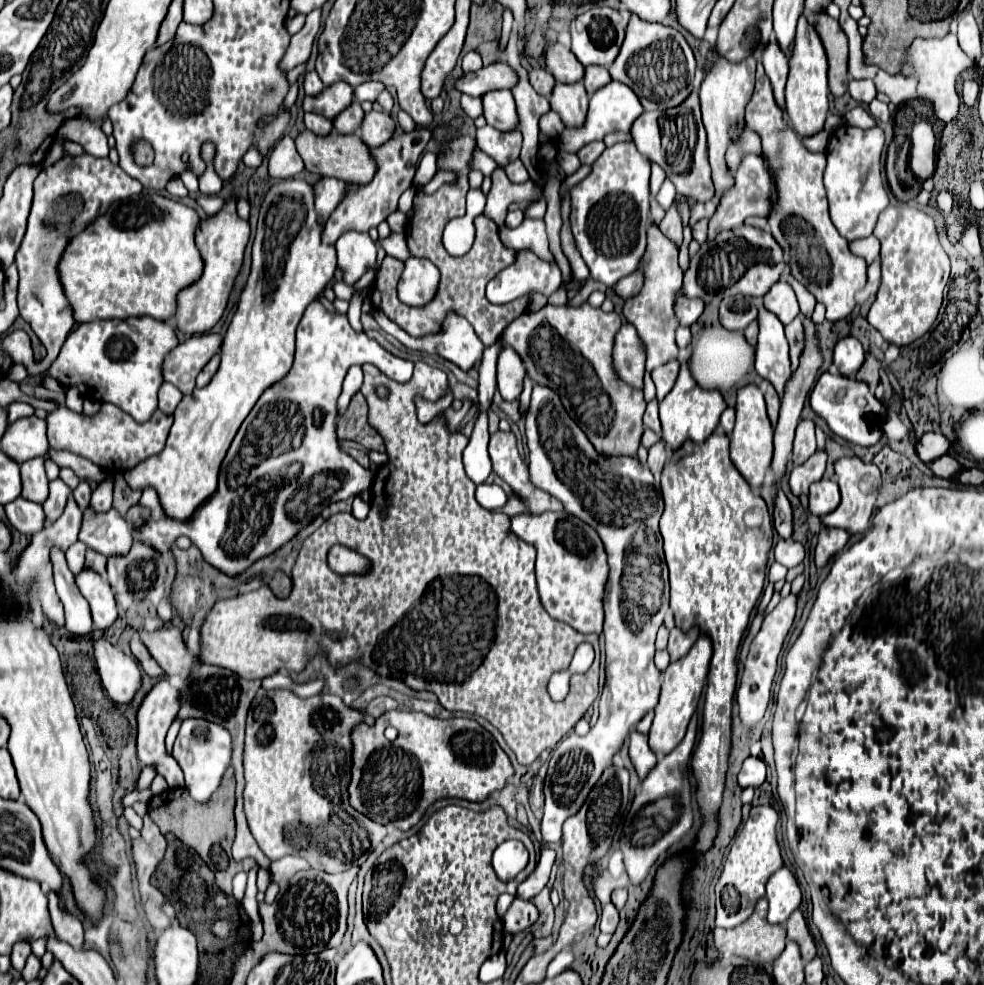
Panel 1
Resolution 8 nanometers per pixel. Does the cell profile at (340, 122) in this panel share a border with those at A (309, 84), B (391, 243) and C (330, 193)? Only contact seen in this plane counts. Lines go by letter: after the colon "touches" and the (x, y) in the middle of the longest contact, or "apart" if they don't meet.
A: apart
B: apart
C: apart

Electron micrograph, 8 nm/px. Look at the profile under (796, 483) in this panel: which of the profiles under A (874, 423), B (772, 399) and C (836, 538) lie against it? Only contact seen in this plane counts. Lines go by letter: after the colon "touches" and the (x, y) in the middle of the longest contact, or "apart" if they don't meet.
A: apart
B: apart
C: apart

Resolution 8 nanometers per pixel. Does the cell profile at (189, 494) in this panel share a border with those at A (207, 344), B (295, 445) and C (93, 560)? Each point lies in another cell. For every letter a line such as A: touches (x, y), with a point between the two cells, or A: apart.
A: touches (221, 344)
B: touches (235, 434)
C: apart

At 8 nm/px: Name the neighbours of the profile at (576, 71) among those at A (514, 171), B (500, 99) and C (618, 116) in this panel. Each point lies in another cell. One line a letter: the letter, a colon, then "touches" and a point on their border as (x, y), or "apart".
A: apart
B: apart
C: apart

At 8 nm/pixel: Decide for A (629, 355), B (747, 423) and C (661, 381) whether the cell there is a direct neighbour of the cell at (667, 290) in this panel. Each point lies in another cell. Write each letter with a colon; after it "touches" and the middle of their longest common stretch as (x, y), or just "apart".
A: touches (641, 341)
B: apart
C: touches (663, 364)

